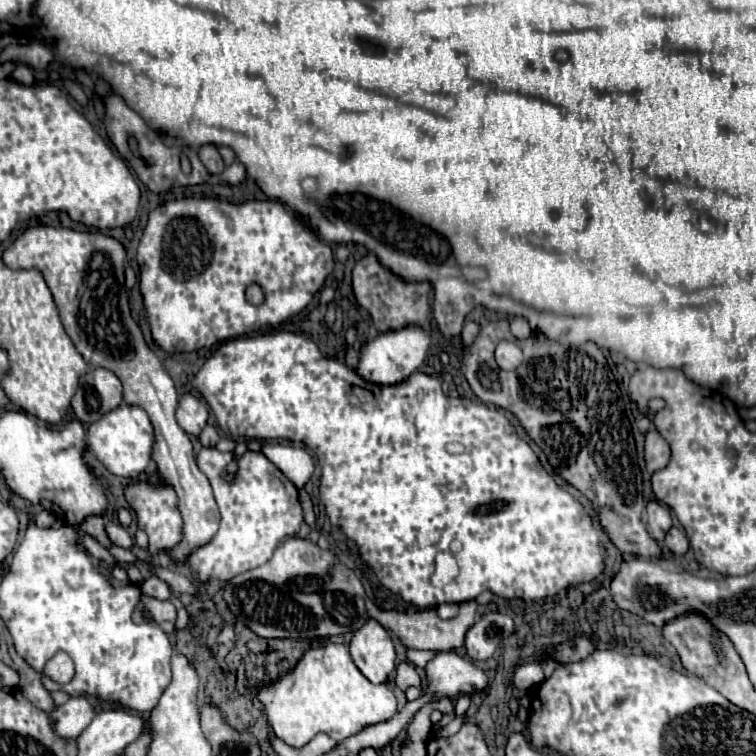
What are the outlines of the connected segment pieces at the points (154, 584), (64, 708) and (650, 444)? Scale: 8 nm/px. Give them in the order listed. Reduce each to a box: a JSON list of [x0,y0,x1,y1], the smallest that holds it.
[[140,576,172,600],[48,696,94,738],[644,428,670,474]]

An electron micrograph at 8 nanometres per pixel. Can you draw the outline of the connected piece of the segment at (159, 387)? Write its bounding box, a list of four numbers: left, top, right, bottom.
[4,226,220,562]

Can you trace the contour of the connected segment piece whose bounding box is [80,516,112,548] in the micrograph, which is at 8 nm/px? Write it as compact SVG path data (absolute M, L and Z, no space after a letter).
M88 516L88 520L84 520L84 522L80 524L80 528L82 528L86 534L94 536L104 548L110 548L110 546L112 546L112 540L110 540L108 534L106 534L106 520L104 520L104 516Z

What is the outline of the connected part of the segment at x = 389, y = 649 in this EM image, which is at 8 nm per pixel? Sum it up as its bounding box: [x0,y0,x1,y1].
[350,620,396,684]

